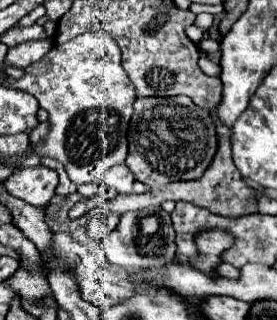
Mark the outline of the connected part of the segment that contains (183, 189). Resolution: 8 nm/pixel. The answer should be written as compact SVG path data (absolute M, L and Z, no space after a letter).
M216 122L218 128L218 152L212 160L212 164L208 166L208 170L204 172L202 178L194 180L194 182L176 182L172 186L164 186L164 188L152 188L144 194L118 194L114 200L104 200L104 198L88 198L84 202L78 202L72 210L70 210L70 218L80 218L82 214L86 214L88 210L96 208L96 206L104 206L116 214L124 214L128 210L142 210L146 206L156 206L162 204L164 200L184 200L184 202L192 202L196 206L202 206L214 214L220 216L236 216L236 214L254 214L256 212L256 196L252 192L252 188L248 184L242 182L240 172L236 170L234 162L232 162L232 152L230 152L230 128L228 126L220 126L220 122Z

